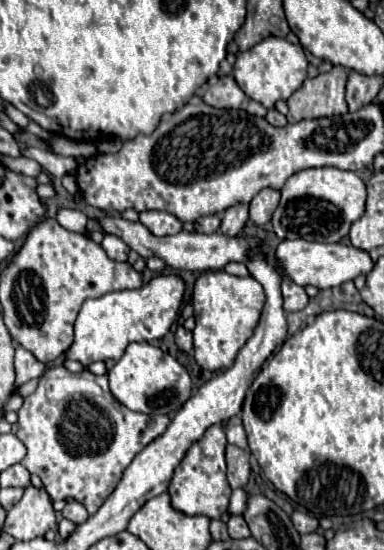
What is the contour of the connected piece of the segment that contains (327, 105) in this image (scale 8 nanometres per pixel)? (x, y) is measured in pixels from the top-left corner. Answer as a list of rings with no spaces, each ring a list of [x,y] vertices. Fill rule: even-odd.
[[[333,67],[329,73],[321,73],[313,79],[307,77],[301,89],[287,99],[287,121],[299,123],[301,119],[319,119],[347,113],[345,83],[347,69],[343,67]]]

